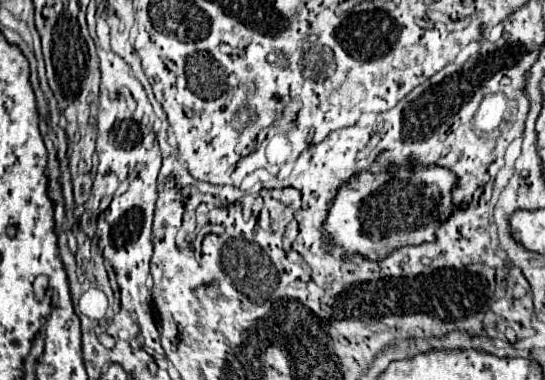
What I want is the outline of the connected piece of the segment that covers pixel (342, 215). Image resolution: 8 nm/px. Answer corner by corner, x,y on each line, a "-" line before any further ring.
410,162
406,166
390,166
376,174
358,172
346,184
342,184
338,194
332,198
326,220
322,224
322,236
334,256
350,258
354,254
360,254
368,260
384,260
390,252
400,250
404,246
434,242
440,224
446,222
456,210
468,208
464,202
460,206
452,202
452,190
456,186
458,186
458,176
452,170
442,166
422,166
418,162

